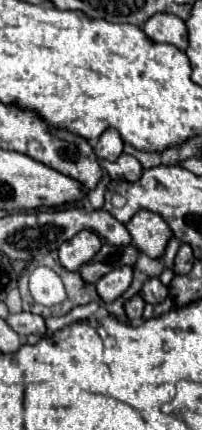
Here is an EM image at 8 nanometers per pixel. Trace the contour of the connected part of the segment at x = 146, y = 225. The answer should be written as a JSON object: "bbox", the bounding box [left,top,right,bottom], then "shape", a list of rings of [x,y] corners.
{"bbox":[126,211,172,257],"shape":[[[140,211],[136,213],[126,229],[132,235],[132,243],[140,249],[140,253],[146,253],[148,257],[162,257],[166,251],[168,241],[172,239],[172,231],[168,223],[152,211]]]}

